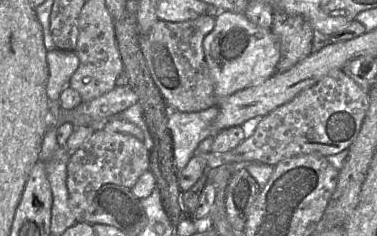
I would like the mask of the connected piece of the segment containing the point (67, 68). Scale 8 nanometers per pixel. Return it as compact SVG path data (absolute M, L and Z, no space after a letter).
M54 49L47 51L49 78L47 96L50 102L59 102L62 91L70 85L72 75L78 69L79 57L75 51Z

